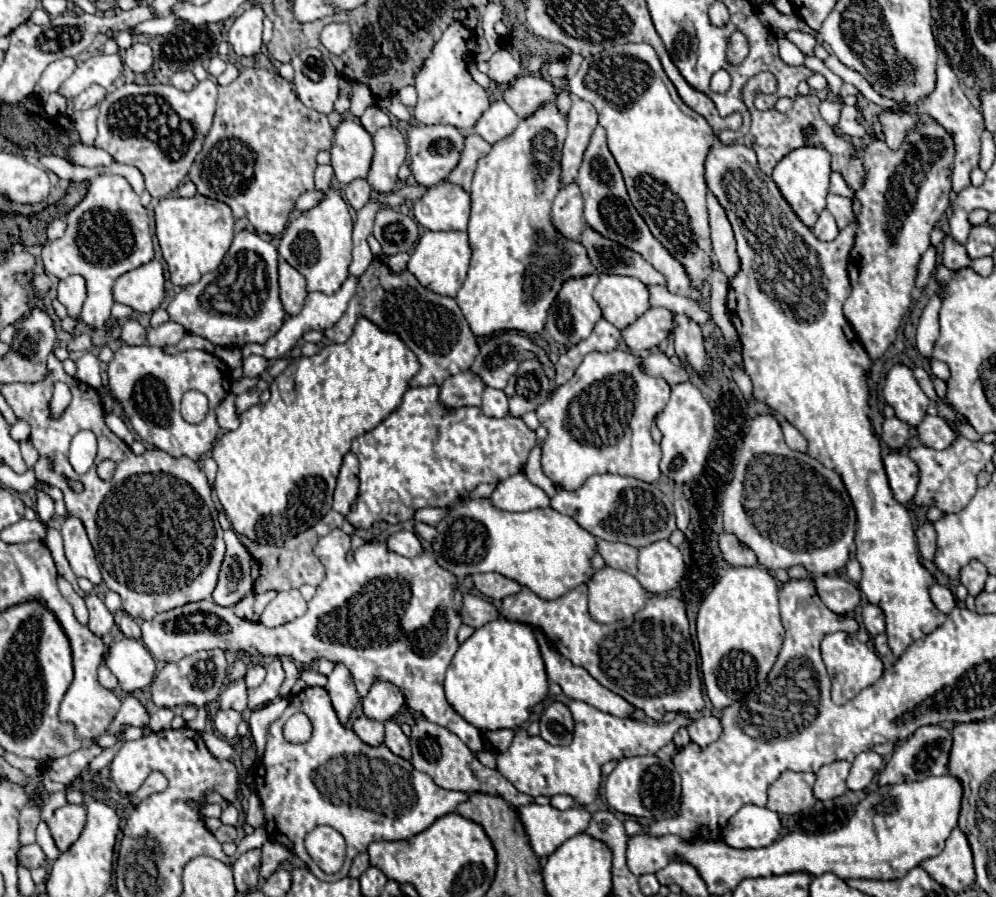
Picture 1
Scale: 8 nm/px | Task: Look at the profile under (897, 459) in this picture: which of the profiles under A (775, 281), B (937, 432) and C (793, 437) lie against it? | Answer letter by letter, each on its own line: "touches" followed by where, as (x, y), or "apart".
A: touches (889, 483)
B: apart
C: apart

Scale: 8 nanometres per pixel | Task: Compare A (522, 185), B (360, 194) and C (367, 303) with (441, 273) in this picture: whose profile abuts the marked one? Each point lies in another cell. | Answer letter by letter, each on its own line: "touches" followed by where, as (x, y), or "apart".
A: touches (469, 262)
B: apart
C: touches (427, 287)

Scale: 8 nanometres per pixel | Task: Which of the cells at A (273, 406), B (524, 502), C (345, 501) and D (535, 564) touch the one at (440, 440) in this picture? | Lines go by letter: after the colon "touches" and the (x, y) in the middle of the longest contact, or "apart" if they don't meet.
A: touches (380, 422)
B: touches (508, 476)
C: touches (357, 478)
D: touches (458, 500)

